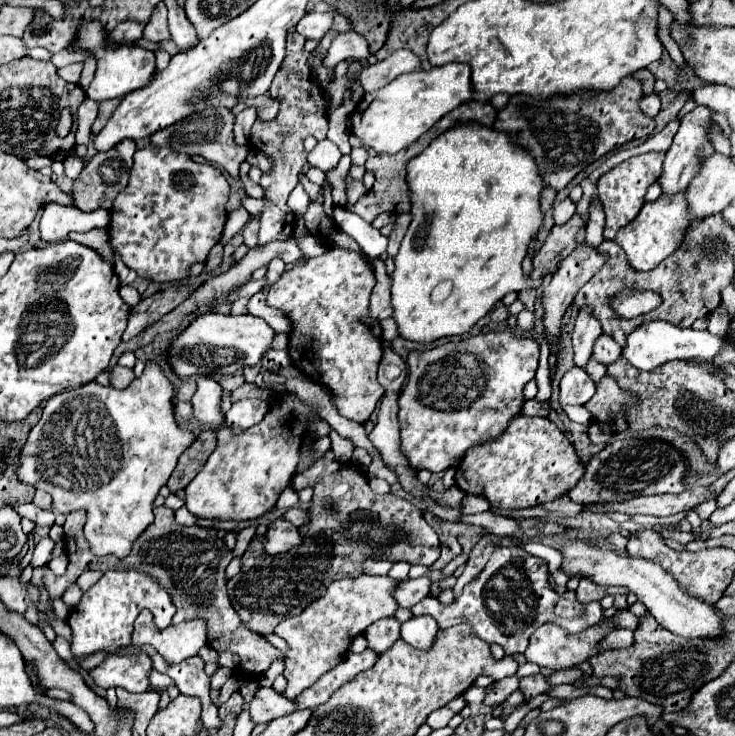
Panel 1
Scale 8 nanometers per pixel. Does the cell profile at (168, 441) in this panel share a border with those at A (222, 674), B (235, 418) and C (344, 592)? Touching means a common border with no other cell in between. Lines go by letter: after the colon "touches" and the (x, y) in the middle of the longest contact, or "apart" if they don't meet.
A: apart
B: apart
C: apart

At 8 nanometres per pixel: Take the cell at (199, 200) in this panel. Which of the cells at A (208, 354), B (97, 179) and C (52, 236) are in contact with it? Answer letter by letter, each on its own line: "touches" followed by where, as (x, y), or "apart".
A: apart
B: touches (127, 181)
C: touches (110, 218)

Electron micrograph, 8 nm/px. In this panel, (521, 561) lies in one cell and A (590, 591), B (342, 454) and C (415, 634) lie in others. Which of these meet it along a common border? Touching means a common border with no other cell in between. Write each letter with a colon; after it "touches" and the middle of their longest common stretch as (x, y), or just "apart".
A: touches (582, 602)
B: apart
C: touches (430, 617)

